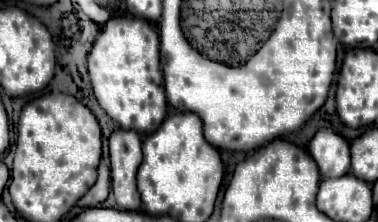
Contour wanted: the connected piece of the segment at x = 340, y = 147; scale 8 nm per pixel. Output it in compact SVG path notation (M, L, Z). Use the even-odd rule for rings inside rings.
M320 128L308 144L310 156L316 160L322 178L344 176L350 172L350 152L348 142L326 128Z

